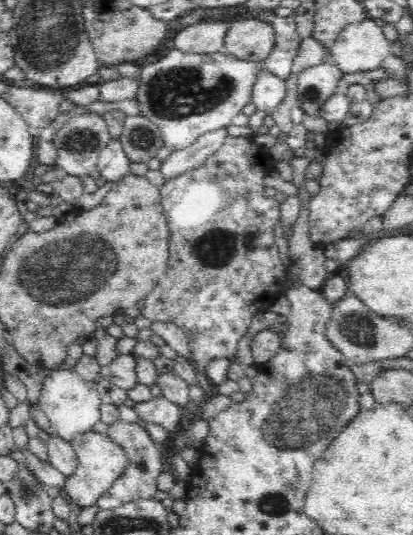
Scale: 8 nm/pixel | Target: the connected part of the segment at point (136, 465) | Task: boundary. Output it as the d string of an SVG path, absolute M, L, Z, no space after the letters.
M118 419L112 422L106 432L112 441L115 441L128 456L128 465L125 470L116 478L114 485L98 499L100 511L116 509L124 503L136 501L136 499L152 499L158 490L158 477L162 473L162 457L164 457L164 448L152 440L146 428L141 427L137 422L122 422Z

